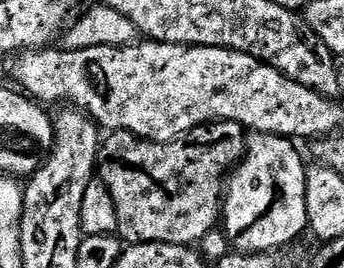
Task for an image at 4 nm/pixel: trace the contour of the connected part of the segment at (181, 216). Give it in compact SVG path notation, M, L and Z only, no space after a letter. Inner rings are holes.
M224 119L203 123L168 143L155 143L151 139L130 135L128 131L110 132L99 148L97 175L107 186L113 203L117 205L118 234L132 244L198 244L205 233L216 230L223 210L225 180L246 153L245 128L240 123L230 123Z

